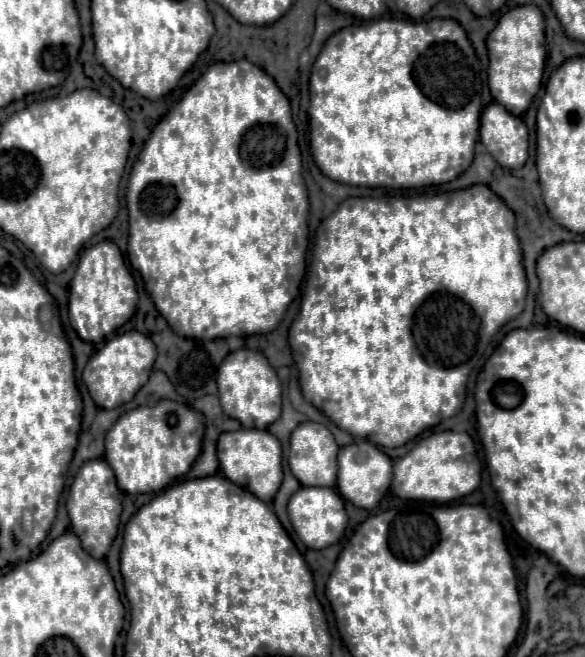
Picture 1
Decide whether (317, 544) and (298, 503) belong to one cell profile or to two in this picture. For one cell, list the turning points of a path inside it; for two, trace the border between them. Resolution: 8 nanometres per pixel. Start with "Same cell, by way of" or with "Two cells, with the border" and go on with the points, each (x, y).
Same cell, by way of (321, 538), (300, 524)

